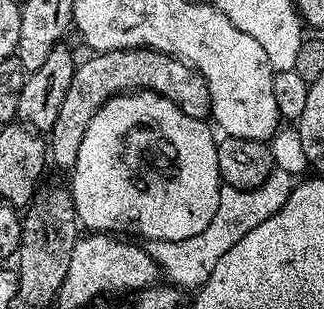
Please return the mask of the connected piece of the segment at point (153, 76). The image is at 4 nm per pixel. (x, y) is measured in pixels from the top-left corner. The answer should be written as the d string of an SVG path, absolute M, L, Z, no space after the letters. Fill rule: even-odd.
M137 47L132 51L99 51L89 56L77 64L74 68L72 85L68 85L68 93L64 96L64 102L60 104L60 114L56 117L56 125L48 132L48 159L60 170L69 172L76 165L76 157L80 153L80 141L84 141L84 133L88 125L92 125L92 117L103 107L112 97L127 93L137 93L139 91L154 91L160 97L172 101L188 117L203 121L211 118L210 94L208 85L197 69L190 67L183 59L177 59L175 55L165 55L159 51L154 51L150 47Z

